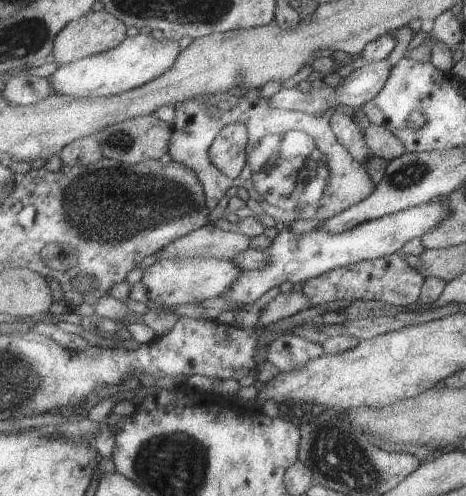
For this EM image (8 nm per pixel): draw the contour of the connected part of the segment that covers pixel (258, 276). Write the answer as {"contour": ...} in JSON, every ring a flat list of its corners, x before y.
{"contour":[[428,201,383,217,360,223,340,234,328,234,323,230,312,230,297,235,285,229,278,232,271,245,265,249,267,265,262,270,242,270,232,286,222,295,238,307,252,304,269,289,283,282,304,283,308,279,327,273,329,270,353,265,363,260,374,260,399,253,404,243,420,238,425,232,439,225,450,213,449,203]]}

